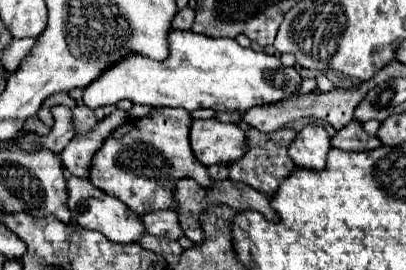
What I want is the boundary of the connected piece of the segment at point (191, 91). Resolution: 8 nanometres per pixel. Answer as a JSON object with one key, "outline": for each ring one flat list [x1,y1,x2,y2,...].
{"outline":[[170,32,170,58,166,62,154,62,146,56,130,56,118,66,108,68,94,84,84,88,84,104,92,110,116,104,122,98,128,98,136,104,148,104,148,106,170,106,170,108,186,108,188,112,198,108,212,108,212,110,248,110,254,106,266,106,274,104,278,100,286,100,290,96,298,96,298,90,302,86,302,76,280,62,280,58,270,56,266,52,254,52,252,48,242,48,232,38,206,38,196,32]]}

